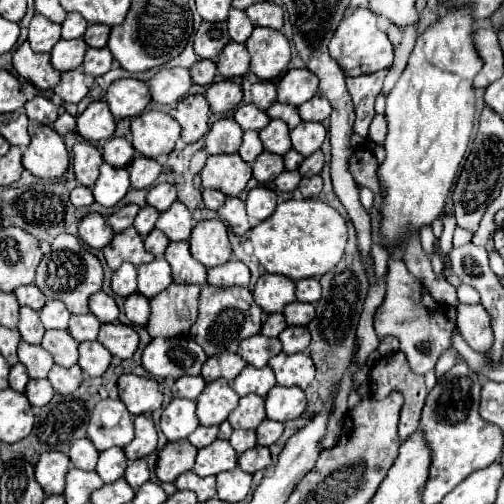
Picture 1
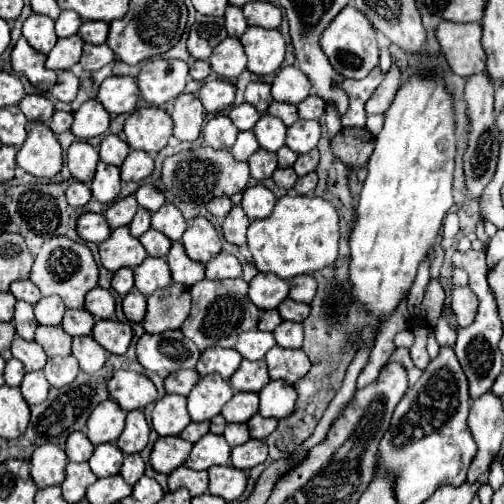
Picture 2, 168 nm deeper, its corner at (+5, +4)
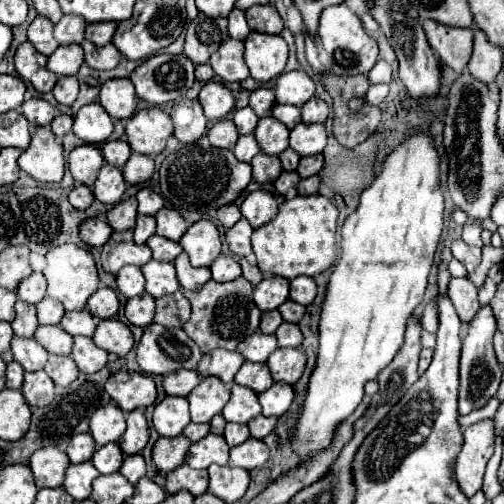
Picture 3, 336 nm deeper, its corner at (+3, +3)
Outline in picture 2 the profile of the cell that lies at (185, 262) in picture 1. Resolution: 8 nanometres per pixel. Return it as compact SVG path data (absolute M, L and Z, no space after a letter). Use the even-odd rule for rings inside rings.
M173 242L167 262L169 262L171 274L173 274L173 282L191 286L193 282L205 278L205 266L201 262L191 260L181 242Z

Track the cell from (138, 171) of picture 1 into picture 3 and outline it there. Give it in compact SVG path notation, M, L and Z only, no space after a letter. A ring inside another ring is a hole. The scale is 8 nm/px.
M133 153L127 161L127 165L123 167L123 177L129 185L139 185L139 183L145 183L151 179L155 167L153 167L153 161L147 157L147 155L141 155L141 153Z

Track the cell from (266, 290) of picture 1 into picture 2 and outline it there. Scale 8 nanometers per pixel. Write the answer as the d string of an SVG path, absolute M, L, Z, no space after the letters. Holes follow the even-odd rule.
M259 272L249 284L249 298L261 310L273 310L289 294L289 282L267 272Z

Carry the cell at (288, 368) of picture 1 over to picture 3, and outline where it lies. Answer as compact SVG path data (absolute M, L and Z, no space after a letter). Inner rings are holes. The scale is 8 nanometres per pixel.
M285 347L285 349L275 349L271 357L267 359L267 365L271 369L273 381L283 381L289 385L295 385L299 377L305 371L305 353L301 349Z

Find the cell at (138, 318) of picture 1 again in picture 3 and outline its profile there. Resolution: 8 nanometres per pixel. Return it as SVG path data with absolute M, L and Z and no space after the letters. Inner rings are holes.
M149 293L131 297L125 305L125 317L129 319L131 325L137 325L137 327L151 325L153 313L155 313L155 299Z

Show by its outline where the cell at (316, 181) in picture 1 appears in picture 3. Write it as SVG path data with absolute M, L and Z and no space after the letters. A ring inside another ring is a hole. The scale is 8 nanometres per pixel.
M311 175L311 177L299 181L297 191L299 191L299 195L313 195L313 193L317 193L317 187L319 187L319 177Z

